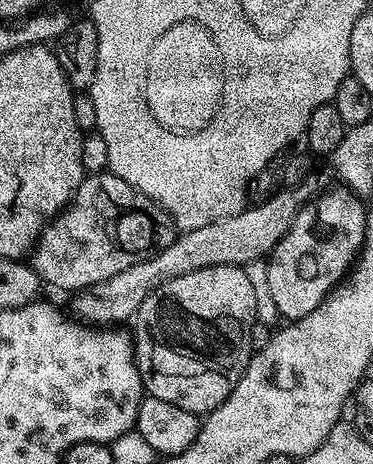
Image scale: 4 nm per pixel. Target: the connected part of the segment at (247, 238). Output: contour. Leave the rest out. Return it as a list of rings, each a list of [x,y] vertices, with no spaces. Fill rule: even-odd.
[[[308,178],[292,188],[280,187],[279,192],[269,198],[269,202],[251,204],[229,218],[209,222],[209,226],[201,226],[197,230],[180,231],[175,241],[161,250],[161,254],[153,254],[153,258],[137,262],[137,266],[129,266],[129,270],[121,270],[121,274],[113,274],[113,278],[105,282],[82,289],[74,297],[75,314],[82,321],[93,324],[130,321],[149,293],[165,286],[165,282],[173,282],[173,278],[181,278],[181,274],[193,274],[193,270],[209,266],[244,266],[254,260],[270,257],[277,242],[281,242],[289,230],[293,218],[297,218],[300,210],[311,203],[316,195],[317,187],[313,181]]]

